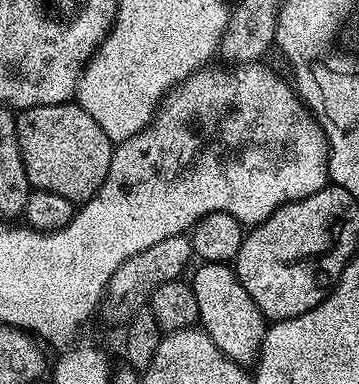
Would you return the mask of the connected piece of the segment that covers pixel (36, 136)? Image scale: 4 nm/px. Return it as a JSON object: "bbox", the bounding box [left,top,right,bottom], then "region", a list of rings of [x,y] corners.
{"bbox":[16,100,114,204],"region":[[[73,100],[62,104],[46,104],[35,106],[29,110],[21,110],[16,115],[18,124],[18,148],[22,148],[22,164],[26,168],[29,187],[46,192],[54,192],[54,196],[66,196],[74,204],[86,204],[91,198],[96,197],[98,188],[106,180],[112,167],[112,152],[114,144],[98,128],[98,120],[90,116]]]}

